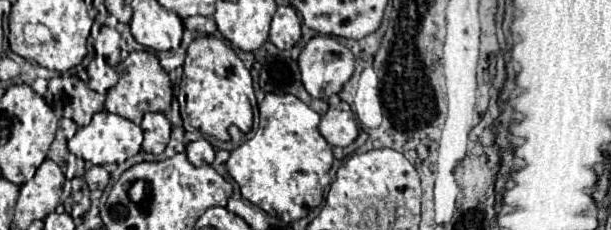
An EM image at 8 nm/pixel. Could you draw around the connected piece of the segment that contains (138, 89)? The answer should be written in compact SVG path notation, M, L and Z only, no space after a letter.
M145 50L131 52L119 66L117 66L119 82L107 92L105 110L119 114L135 124L141 124L141 118L145 112L163 112L167 114L171 108L171 80L169 74L161 68L155 54L149 54Z

